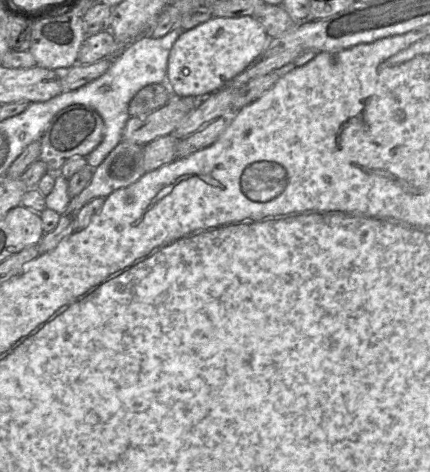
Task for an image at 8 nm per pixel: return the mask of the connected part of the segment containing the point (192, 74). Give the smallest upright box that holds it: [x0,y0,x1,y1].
[166,16,269,98]

